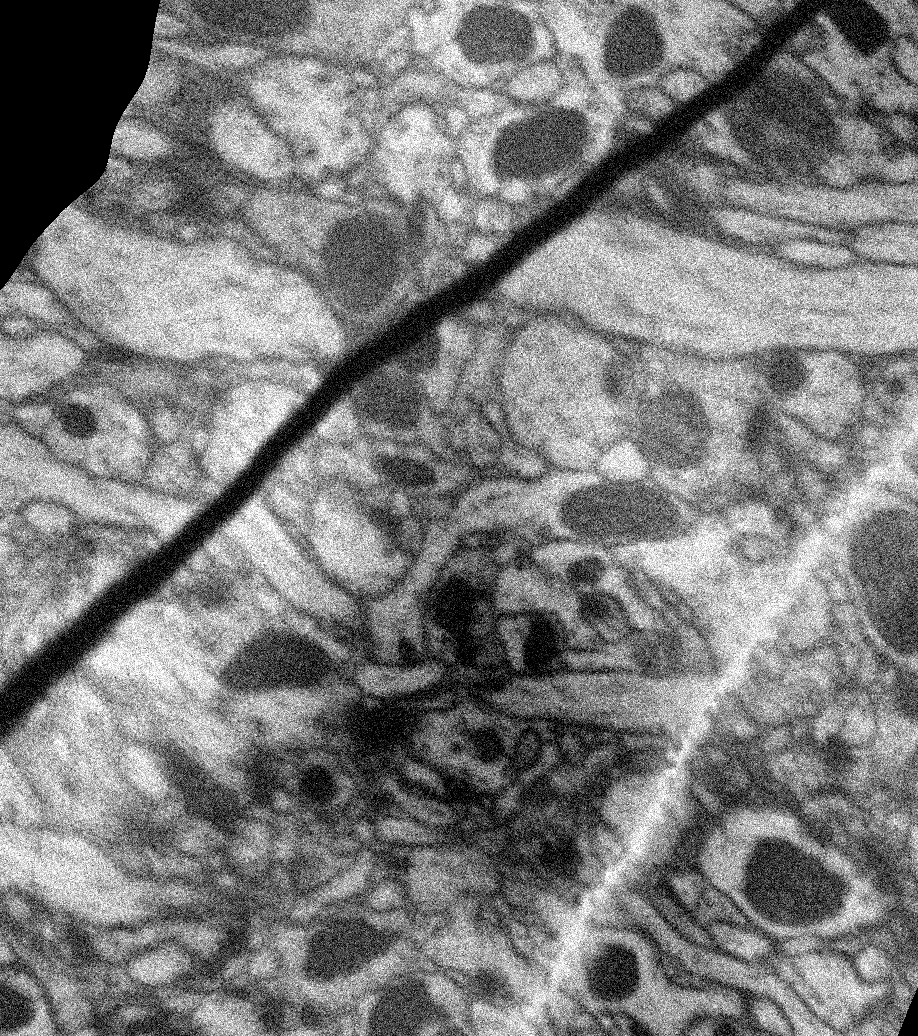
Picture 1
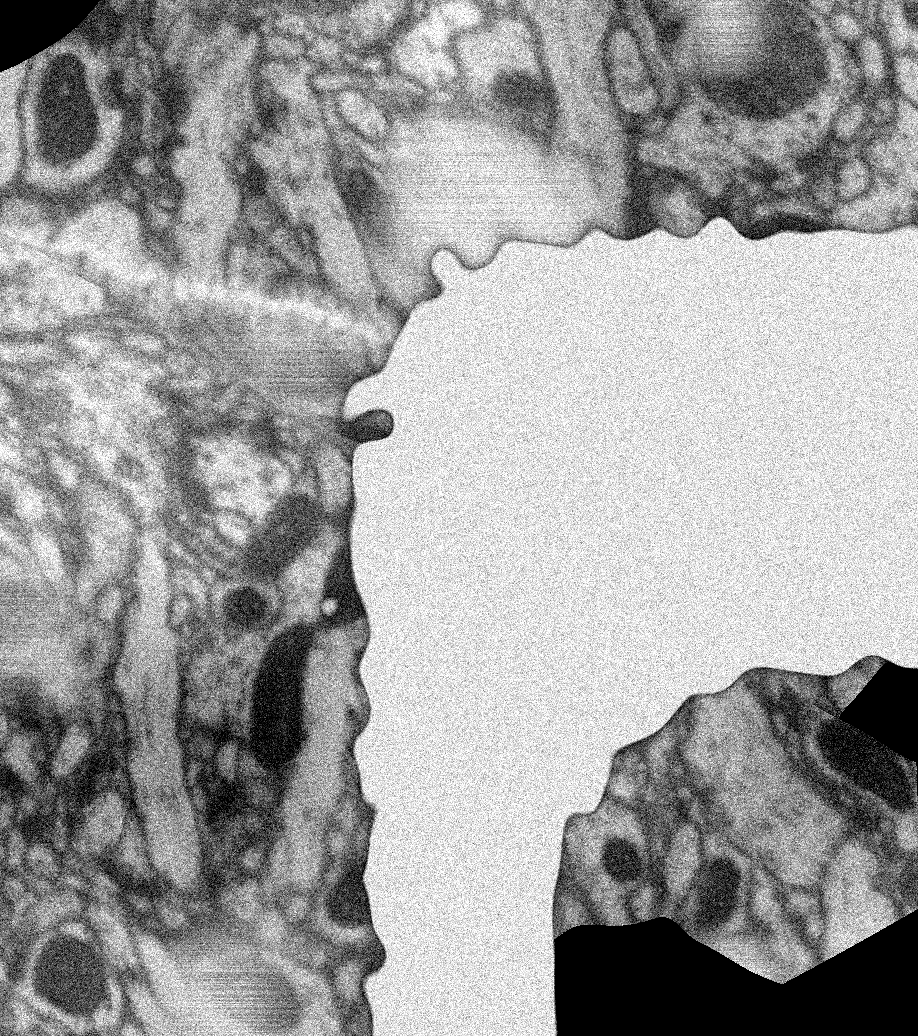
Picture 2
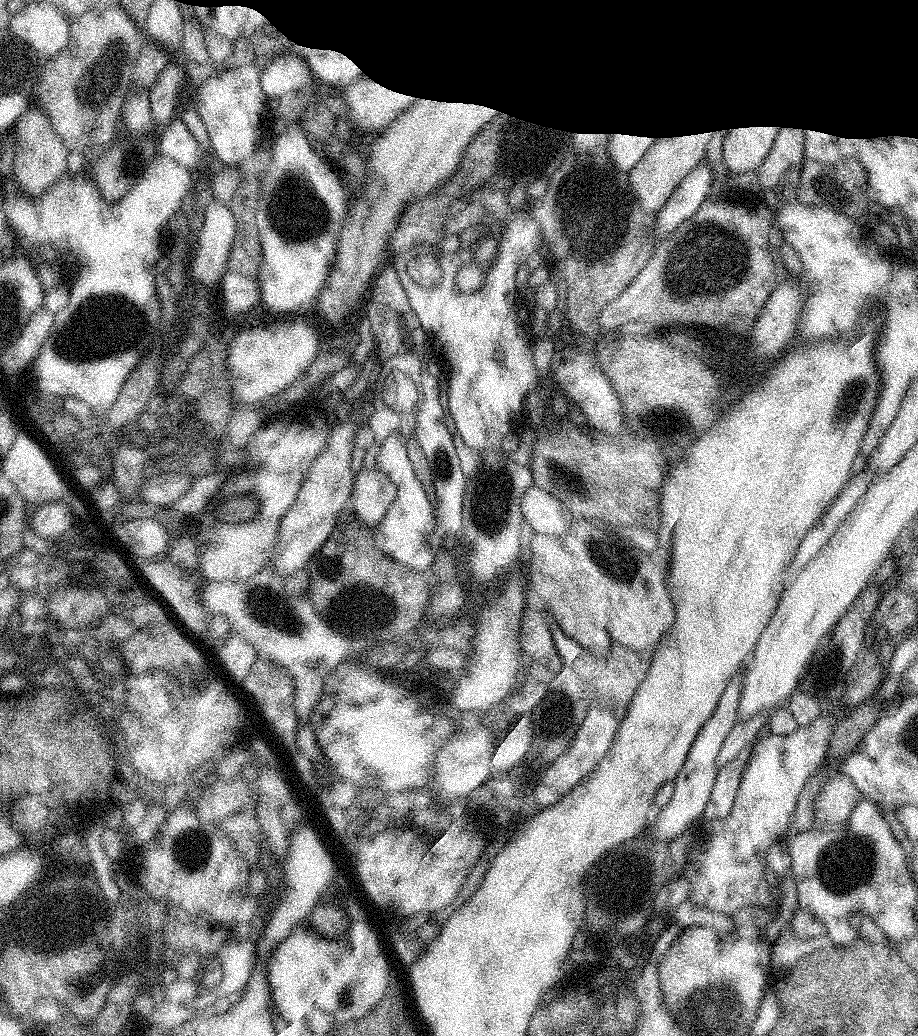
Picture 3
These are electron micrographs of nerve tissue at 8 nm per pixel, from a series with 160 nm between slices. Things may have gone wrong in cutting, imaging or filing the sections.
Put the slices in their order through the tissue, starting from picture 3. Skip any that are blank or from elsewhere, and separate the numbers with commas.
3, 1, 2

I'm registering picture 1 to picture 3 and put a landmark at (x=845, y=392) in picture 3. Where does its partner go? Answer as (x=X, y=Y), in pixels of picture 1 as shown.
(x=845, y=307)

